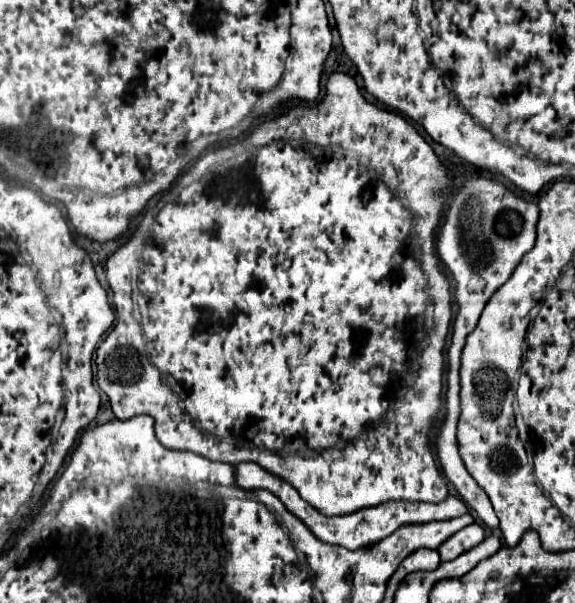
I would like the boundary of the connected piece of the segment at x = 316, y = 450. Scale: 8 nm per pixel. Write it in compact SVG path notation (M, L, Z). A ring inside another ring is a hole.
M333 71L325 83L325 95L319 95L316 102L291 98L277 108L265 113L263 99L257 97L253 113L259 115L259 118L248 131L235 139L219 141L218 145L204 149L195 161L185 165L166 192L151 197L144 211L131 219L127 232L132 230L132 236L107 259L107 281L115 291L113 301L119 317L133 317L135 307L131 299L131 277L135 277L135 273L139 271L137 307L141 319L139 327L113 327L105 335L95 359L97 383L107 393L117 419L125 421L135 415L151 415L155 419L155 435L163 447L191 451L209 461L221 461L229 465L255 461L265 471L293 485L301 499L305 499L323 515L347 515L385 501L441 503L449 495L449 489L431 453L431 433L435 427L435 417L441 409L442 381L446 384L447 391L447 351L451 345L447 345L447 349L444 349L444 345L453 319L453 295L452 291L449 292L450 281L446 273L441 273L443 280L439 282L427 279L425 269L431 269L431 265L425 263L425 259L429 259L429 255L435 255L435 229L451 191L451 177L413 125L409 125L397 113L367 103L359 93L355 79L345 73ZM230 157L242 157L243 162L241 165L231 163ZM413 215L419 215L417 225L413 221ZM331 327L343 329L339 335L331 335ZM387 327L405 327L405 331L401 331L401 335L389 335L387 339L383 335ZM417 327L421 327L419 329L427 332L429 337L429 345L419 355L419 379L415 379L415 375L409 377L409 343L413 339L413 333L417 333ZM389 357L391 361L395 359L395 363L387 363L385 359Z

